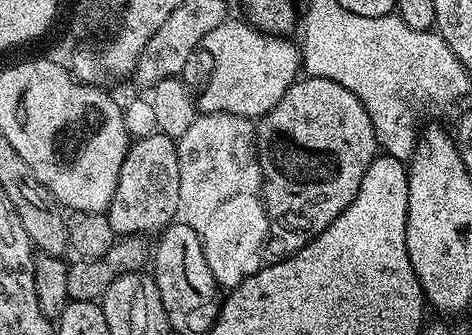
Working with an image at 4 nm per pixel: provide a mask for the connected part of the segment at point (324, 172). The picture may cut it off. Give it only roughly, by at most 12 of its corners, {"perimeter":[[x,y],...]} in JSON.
{"perimeter":[[298,78],[255,127],[266,264],[359,193],[359,97]]}

